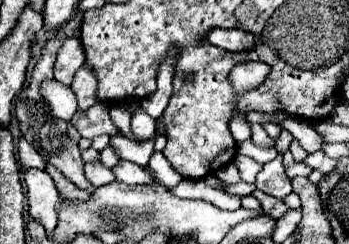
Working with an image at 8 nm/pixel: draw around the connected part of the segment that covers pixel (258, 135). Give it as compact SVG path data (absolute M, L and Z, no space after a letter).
M252 125L252 141L254 141L256 145L262 145L262 147L274 145L274 141L266 135L266 131L264 131L260 125Z

